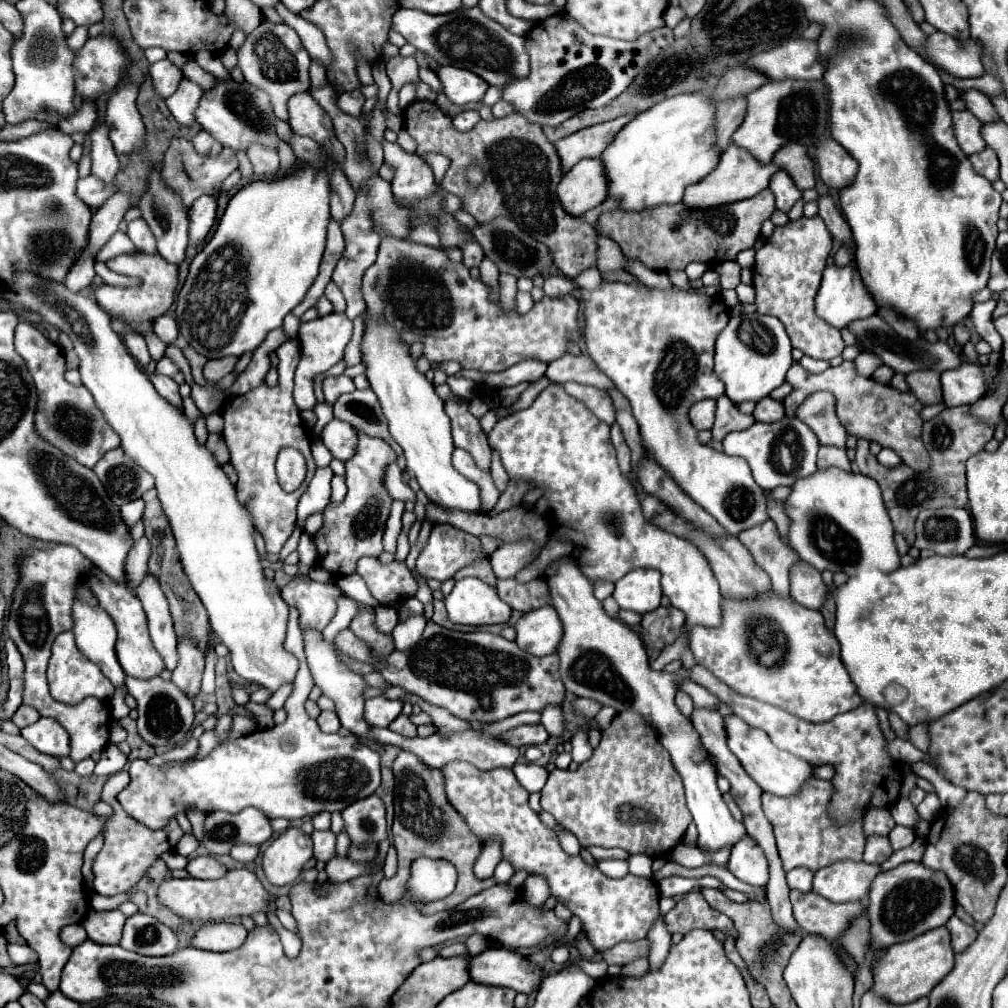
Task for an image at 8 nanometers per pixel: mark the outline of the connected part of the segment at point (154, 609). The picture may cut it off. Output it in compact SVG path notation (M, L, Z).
M147 575L137 587L137 597L143 603L143 609L149 619L149 633L155 649L165 661L167 669L175 669L179 663L177 655L177 635L173 631L173 619L169 613L169 603L161 591L159 581L153 575Z

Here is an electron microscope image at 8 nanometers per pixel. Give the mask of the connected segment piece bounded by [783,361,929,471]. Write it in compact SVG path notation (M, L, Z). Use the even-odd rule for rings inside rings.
M843 361L839 367L829 367L827 371L819 375L807 373L799 363L793 363L787 371L787 383L793 385L793 391L785 397L785 413L789 417L795 415L795 409L801 401L805 401L815 391L831 391L837 399L837 415L841 419L841 425L847 429L849 435L877 441L881 447L893 449L907 467L913 467L915 471L927 471L929 469L929 451L925 449L921 441L921 427L923 419L919 411L923 409L923 403L911 393L899 393L891 389L889 385L875 383L873 379L861 377L855 371L855 365L851 361Z

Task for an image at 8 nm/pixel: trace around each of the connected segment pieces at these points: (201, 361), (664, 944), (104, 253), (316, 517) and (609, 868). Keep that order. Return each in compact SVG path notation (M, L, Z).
M189 345L183 349L183 353L185 353L185 357L187 357L189 365L191 365L191 373L193 373L195 383L203 383L203 375L201 375L201 371L203 371L203 365L205 365L209 359L207 359L205 355L199 355L197 351L193 351Z
M659 917L659 921L653 925L653 929L649 931L651 941L651 951L649 951L649 969L659 969L663 965L663 961L667 959L667 953L671 949L671 935L665 929L663 917Z
M117 231L117 233L109 239L109 243L99 251L97 261L107 261L107 259L111 259L111 257L115 257L115 255L119 255L119 253L127 253L127 251L137 251L137 249L135 249L135 245L131 243L131 239L129 239L125 233Z
M321 513L309 515L309 517L305 519L305 533L315 535L315 533L321 529L321 525L323 525L323 515L321 515Z
M605 859L605 861L599 861L597 867L599 867L607 877L613 877L613 879L619 879L619 877L625 877L625 875L627 875L627 861Z

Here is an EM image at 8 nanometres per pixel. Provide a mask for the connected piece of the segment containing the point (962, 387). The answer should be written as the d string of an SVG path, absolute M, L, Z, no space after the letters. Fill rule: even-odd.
M963 363L953 371L941 373L943 385L943 401L947 407L957 407L965 403L975 403L985 395L985 379L983 371L977 365Z

